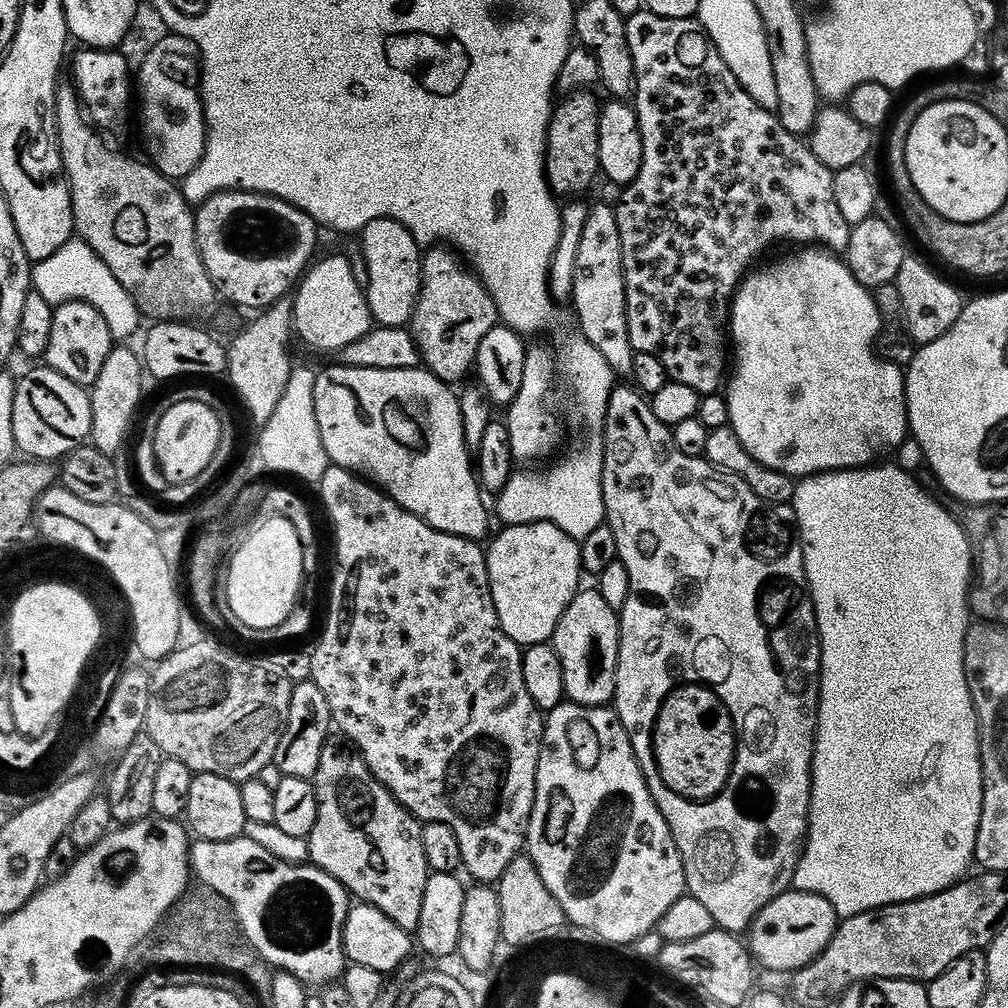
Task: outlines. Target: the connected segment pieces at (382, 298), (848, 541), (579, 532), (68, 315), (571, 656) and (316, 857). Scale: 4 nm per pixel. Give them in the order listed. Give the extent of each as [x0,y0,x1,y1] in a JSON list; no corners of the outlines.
[[358,218,421,328],[791,462,984,918],[494,334,614,542],[42,300,114,386],[552,587,620,706],[306,742,430,934]]

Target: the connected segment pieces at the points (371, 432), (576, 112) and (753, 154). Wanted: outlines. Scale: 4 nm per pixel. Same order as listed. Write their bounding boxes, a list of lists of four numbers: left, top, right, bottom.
[[314,366,490,542],[544,90,601,198],[614,10,850,394]]

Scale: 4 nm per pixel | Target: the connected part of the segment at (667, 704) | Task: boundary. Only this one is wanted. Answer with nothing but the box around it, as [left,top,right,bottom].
[648,678,732,798]

